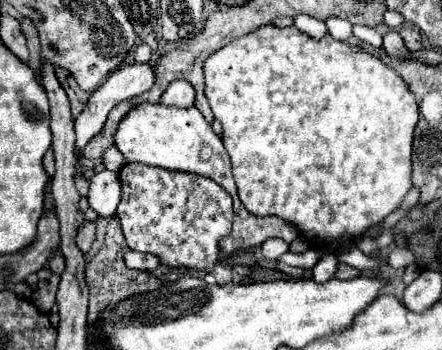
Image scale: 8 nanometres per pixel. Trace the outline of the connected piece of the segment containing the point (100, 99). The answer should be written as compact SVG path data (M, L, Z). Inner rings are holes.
M131 64L131 66L123 66L119 70L115 70L103 84L99 90L95 90L89 98L89 102L85 104L85 110L79 114L79 118L75 120L75 132L77 132L77 142L75 142L75 156L79 156L81 148L95 136L101 132L105 120L107 120L107 114L111 112L111 108L127 98L133 98L141 92L147 92L151 86L155 84L155 70L151 64Z

